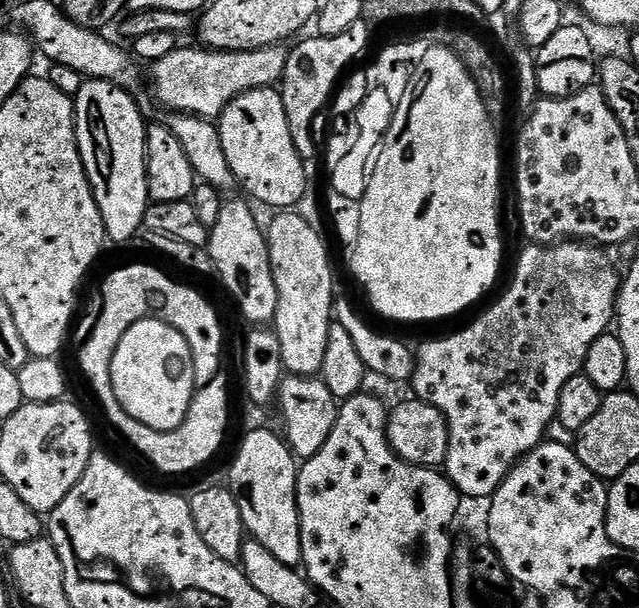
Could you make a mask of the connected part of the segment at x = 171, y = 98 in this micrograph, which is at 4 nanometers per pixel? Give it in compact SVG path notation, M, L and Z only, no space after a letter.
M202 45L194 46L176 46L175 51L169 53L169 57L161 57L161 61L150 64L149 67L149 71L151 71L149 83L150 86L151 83L155 86L155 91L153 90L154 98L158 102L160 99L165 106L171 107L167 109L175 113L200 115L203 119L218 120L219 116L223 114L223 110L229 105L229 101L233 101L241 93L249 93L253 89L275 87L285 73L288 48L283 45L262 47L252 51L212 51Z

